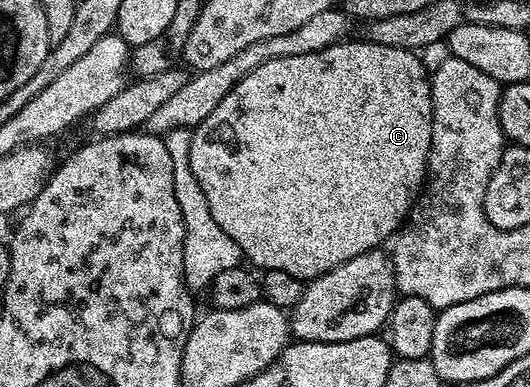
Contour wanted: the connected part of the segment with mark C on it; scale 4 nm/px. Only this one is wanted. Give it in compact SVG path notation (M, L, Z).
M365 39L354 40L340 41L312 55L292 55L288 59L260 63L260 67L256 67L252 75L240 79L240 83L236 83L236 87L232 87L232 91L220 99L220 107L216 107L216 111L194 126L191 132L190 166L192 175L196 175L196 183L200 183L200 191L204 191L208 199L208 211L212 211L212 219L220 223L224 235L236 243L243 258L259 270L288 271L288 275L309 283L315 277L332 271L340 263L356 259L356 255L364 255L370 249L385 246L385 241L387 244L402 228L410 216L410 208L422 192L426 179L426 160L432 143L432 95L428 69L426 73L418 58L421 56L415 50L384 47Z

